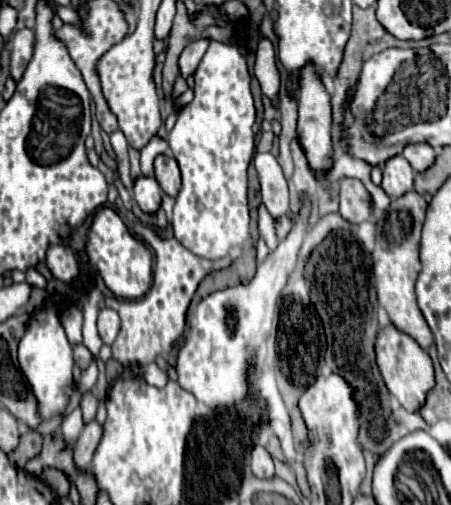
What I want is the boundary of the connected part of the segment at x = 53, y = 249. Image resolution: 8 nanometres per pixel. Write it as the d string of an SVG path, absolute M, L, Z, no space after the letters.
M51 244L45 254L45 264L61 282L71 282L77 276L77 262L67 244Z

